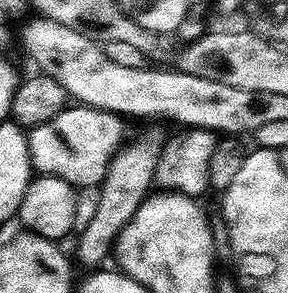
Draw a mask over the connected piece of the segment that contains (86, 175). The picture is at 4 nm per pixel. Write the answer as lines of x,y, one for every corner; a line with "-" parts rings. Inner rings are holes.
89,108
84,111
89,126
94,134
85,142
85,147
73,147
59,131
53,122
44,122
38,126
28,127
27,148
29,149
30,167
38,175
59,176
67,180
73,187
100,186
105,178
109,162
117,153
121,139
122,119
116,114
101,112

